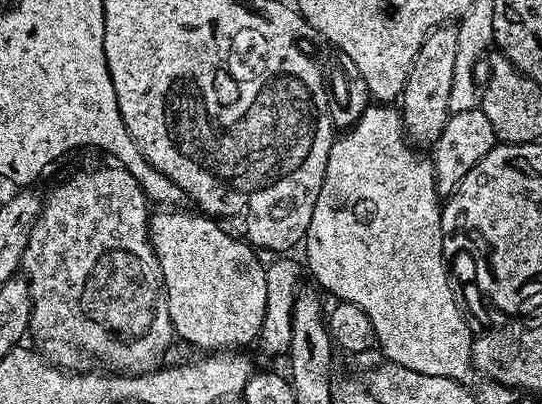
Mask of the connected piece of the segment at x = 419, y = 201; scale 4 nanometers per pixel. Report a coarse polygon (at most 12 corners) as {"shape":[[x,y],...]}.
{"shape":[[390,104],[330,143],[304,239],[389,361],[465,383],[433,161]]}

